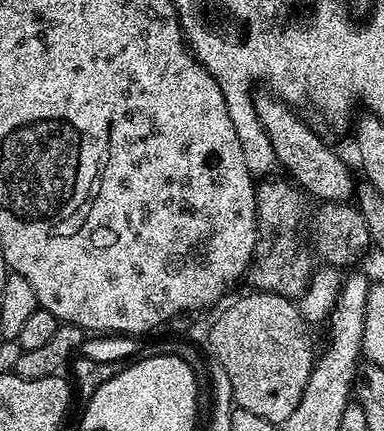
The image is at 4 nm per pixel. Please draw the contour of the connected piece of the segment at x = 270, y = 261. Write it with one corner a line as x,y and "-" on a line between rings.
270,179
259,180
254,191
258,212
258,248
248,270
248,281
254,284
251,286
255,290
280,293
294,299
306,292
308,284
307,278
302,278
302,269
298,266
302,237
294,230
298,225
298,216
306,209
307,198
303,190
289,180
266,180

